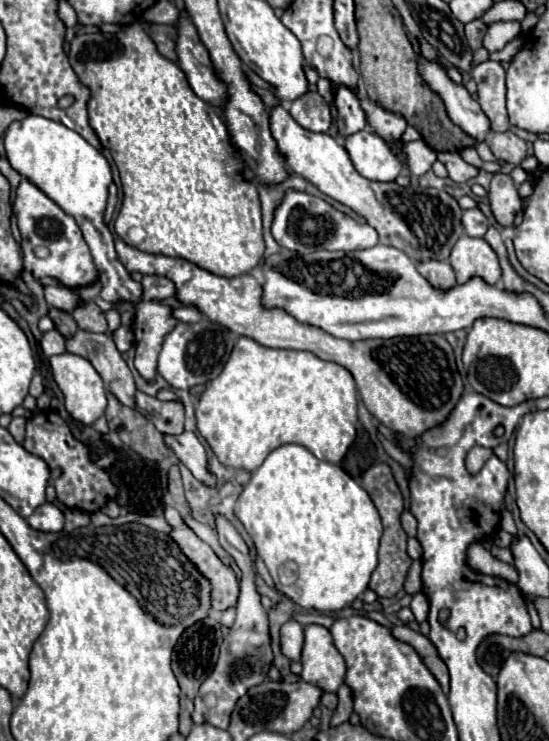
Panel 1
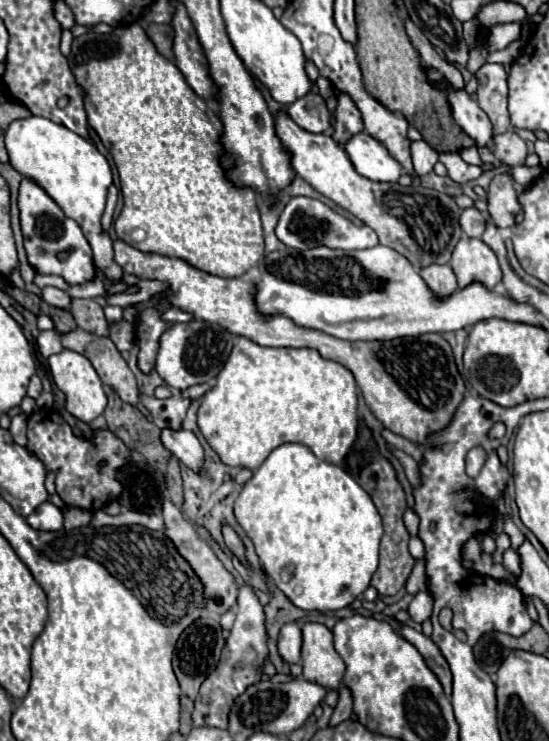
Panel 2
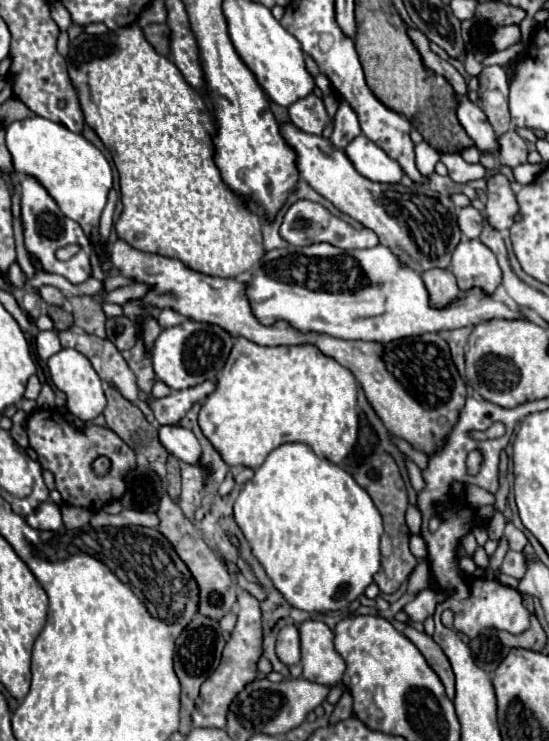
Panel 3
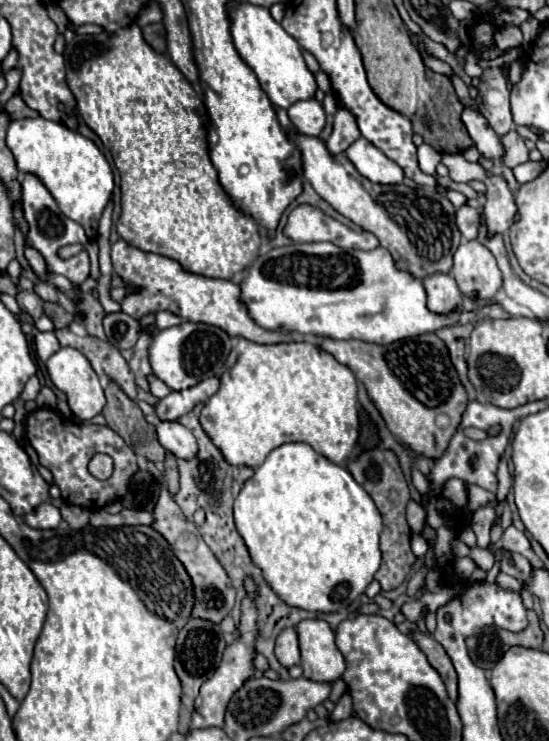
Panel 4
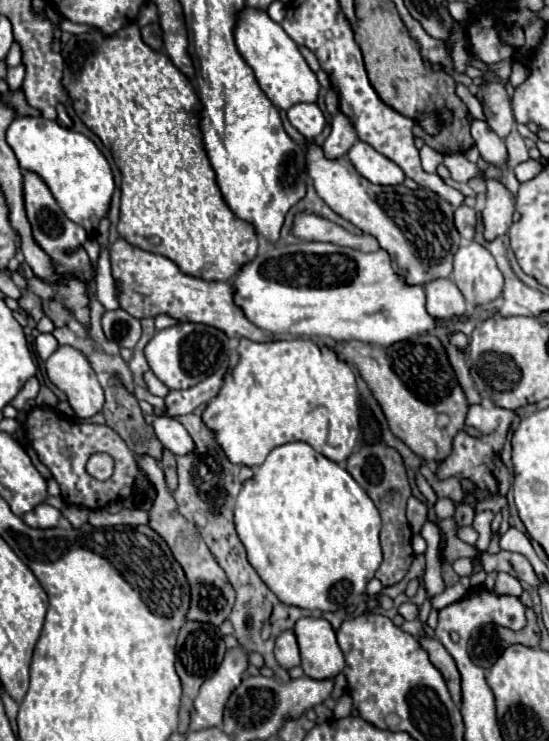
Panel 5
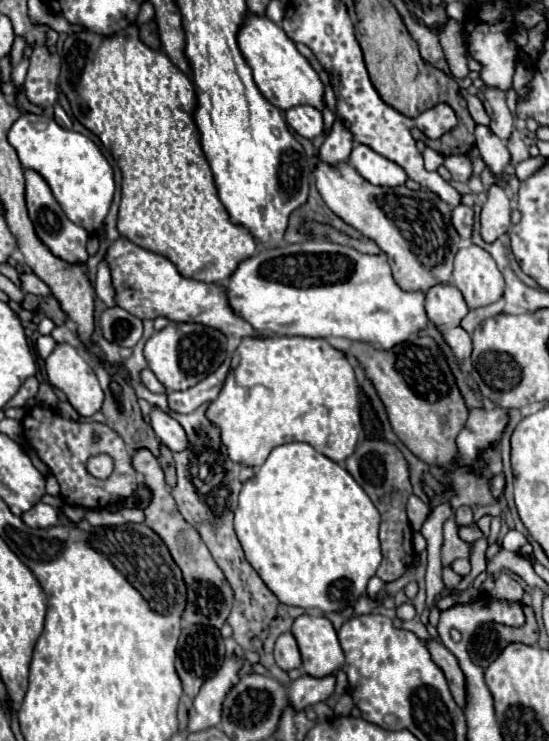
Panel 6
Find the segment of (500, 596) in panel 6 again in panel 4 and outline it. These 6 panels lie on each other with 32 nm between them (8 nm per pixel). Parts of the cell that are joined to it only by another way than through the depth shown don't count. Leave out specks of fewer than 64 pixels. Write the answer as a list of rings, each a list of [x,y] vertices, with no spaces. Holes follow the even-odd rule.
[[[499,572],[496,579],[496,584],[498,585],[498,588],[502,588],[502,590],[522,592],[522,582],[518,582],[516,578],[503,572]]]

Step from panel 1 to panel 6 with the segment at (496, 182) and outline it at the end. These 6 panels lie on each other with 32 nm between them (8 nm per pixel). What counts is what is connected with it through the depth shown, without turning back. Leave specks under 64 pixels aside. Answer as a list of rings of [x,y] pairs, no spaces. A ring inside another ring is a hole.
[[[492,186],[480,214],[480,234],[484,242],[494,242],[510,228],[510,200],[500,186]]]

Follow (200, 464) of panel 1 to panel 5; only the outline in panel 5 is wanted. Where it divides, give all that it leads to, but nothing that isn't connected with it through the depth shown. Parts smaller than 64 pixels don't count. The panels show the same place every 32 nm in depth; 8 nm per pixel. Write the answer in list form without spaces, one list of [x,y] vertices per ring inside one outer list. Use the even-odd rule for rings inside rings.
[[[156,414],[152,426],[154,426],[154,432],[156,432],[158,440],[162,442],[162,446],[168,448],[170,452],[174,452],[174,454],[188,454],[188,452],[192,452],[194,442],[188,436],[186,428],[178,420]]]

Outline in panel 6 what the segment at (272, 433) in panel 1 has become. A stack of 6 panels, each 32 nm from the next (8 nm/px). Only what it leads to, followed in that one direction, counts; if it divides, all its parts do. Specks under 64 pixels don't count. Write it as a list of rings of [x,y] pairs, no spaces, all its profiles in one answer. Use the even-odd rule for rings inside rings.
[[[246,336],[232,354],[232,368],[218,398],[208,408],[208,418],[222,430],[222,444],[234,462],[262,466],[270,450],[288,442],[306,442],[334,462],[352,456],[362,433],[359,387],[348,356],[324,338],[304,336]]]

